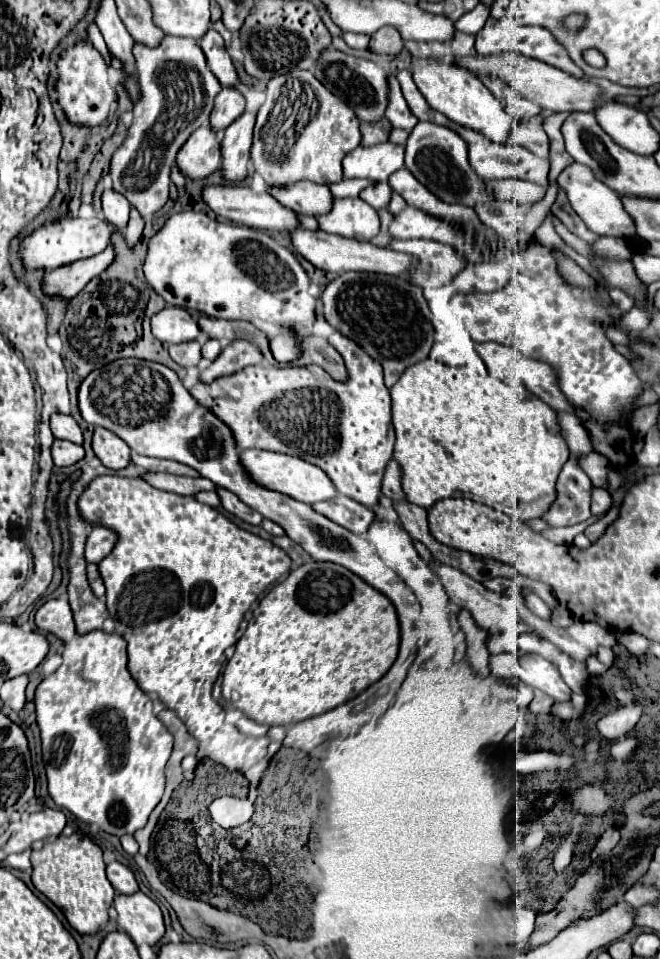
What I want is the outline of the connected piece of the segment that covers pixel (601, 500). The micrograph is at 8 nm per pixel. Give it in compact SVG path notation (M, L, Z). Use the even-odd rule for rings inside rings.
M594 489L592 493L592 515L604 515L612 505L612 497L604 489Z

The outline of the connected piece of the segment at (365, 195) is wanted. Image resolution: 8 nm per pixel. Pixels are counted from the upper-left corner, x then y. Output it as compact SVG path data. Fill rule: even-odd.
M376 183L376 185L360 191L360 199L364 199L374 209L382 209L390 203L390 193L392 193L392 189L388 183Z

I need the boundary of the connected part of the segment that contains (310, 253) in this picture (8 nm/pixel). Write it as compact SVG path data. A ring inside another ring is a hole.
M296 227L296 231L288 231L292 249L300 253L308 263L314 267L326 271L326 273L344 273L344 271L368 271L368 273L384 273L384 275L404 275L408 269L416 265L416 259L406 255L406 253L396 253L386 247L374 247L368 241L356 241L356 239L346 239L340 235L328 235L320 229L310 231L304 227Z

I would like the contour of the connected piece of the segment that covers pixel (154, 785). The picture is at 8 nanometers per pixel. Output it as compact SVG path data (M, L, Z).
M50 599L50 601L46 601L36 611L36 625L38 625L38 629L42 629L46 633L52 633L52 635L64 639L64 647L66 647L66 651L62 655L64 663L60 665L60 669L54 675L46 677L36 689L36 721L38 721L38 727L40 727L40 737L42 737L42 755L44 755L44 763L46 763L46 775L48 775L48 793L50 793L50 797L54 799L54 803L60 809L66 809L66 811L74 813L80 821L96 823L102 831L118 835L118 837L122 837L126 833L134 833L136 829L144 827L144 823L148 821L150 813L154 811L154 807L162 799L162 793L164 793L164 765L166 765L166 761L170 757L170 751L172 751L172 745L174 745L172 733L154 715L152 699L136 685L136 681L128 673L128 669L126 669L126 641L120 635L104 633L104 631L92 631L88 635L76 635L72 611L70 611L70 605L68 605L66 599Z

